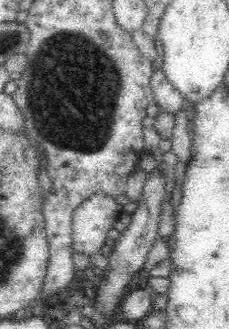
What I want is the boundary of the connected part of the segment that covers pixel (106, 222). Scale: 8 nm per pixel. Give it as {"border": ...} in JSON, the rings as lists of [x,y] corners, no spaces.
{"border":[[[96,191],[80,206],[76,207],[72,218],[73,250],[89,254],[103,251],[108,243],[108,232],[122,212],[116,197]]]}

